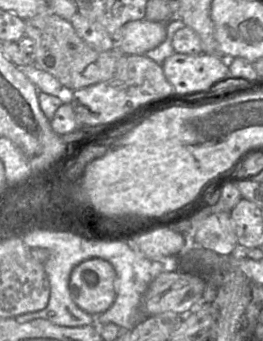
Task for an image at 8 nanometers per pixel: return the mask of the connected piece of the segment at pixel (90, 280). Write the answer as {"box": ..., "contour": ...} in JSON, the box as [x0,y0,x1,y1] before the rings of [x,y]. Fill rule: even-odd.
{"box":[69,258,115,316],"contour":[[[95,258],[80,263],[69,279],[72,300],[81,310],[98,316],[115,301],[115,277],[114,268],[105,260]]]}

